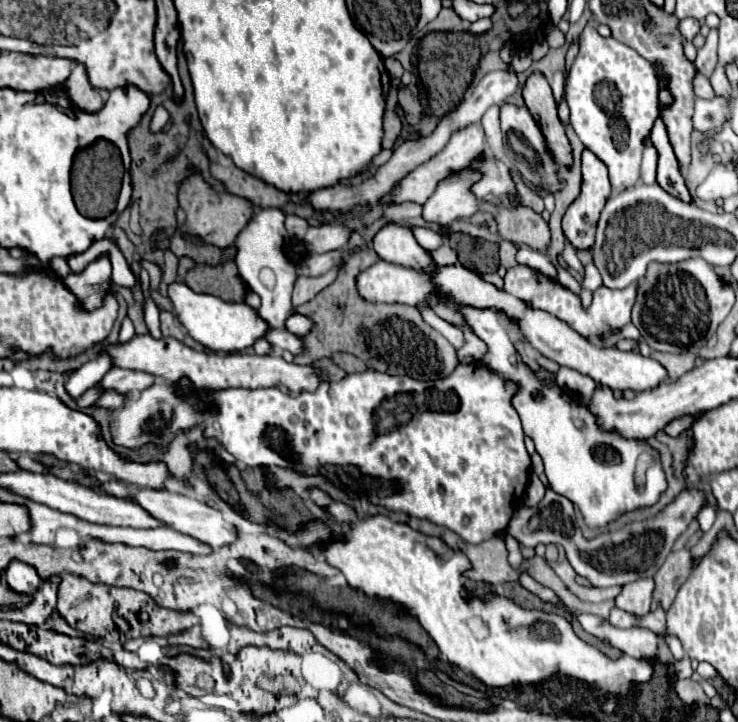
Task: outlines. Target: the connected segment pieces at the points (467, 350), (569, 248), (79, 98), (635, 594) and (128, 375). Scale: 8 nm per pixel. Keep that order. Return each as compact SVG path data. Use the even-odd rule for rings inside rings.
M462 321L458 327L460 327L460 329L464 331L464 335L466 335L464 347L458 349L458 359L460 359L460 363L472 363L472 361L478 363L478 361L484 357L484 353L488 351L486 343L472 331L472 327L470 327L466 321Z
M568 241L566 242L566 245L561 254L564 258L567 266L576 268L576 270L579 272L579 274L583 277L584 267L576 255L576 250Z
M82 63L74 65L68 81L64 81L58 87L68 93L72 105L76 105L78 109L84 109L84 111L92 113L92 111L98 111L102 107L102 95L90 85L86 67Z
M652 579L628 583L622 587L620 595L616 597L616 607L634 615L646 615L650 611L652 589L654 589Z
M112 367L104 377L102 377L102 387L104 389L116 389L120 393L128 393L132 389L144 391L150 385L154 385L154 375L144 373L144 371L128 371L128 369L118 369Z

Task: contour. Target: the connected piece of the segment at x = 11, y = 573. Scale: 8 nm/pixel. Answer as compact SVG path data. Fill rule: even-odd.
M12 561L6 569L4 579L10 585L10 589L14 589L20 595L32 595L42 583L36 569L32 569L32 565L24 565L22 561Z

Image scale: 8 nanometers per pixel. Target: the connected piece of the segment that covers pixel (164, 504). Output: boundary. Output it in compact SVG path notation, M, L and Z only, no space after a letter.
M108 481L108 483L102 483L102 491L108 493L108 495L116 495L116 497L122 497L122 499L132 499L134 503L142 505L152 517L156 517L158 521L166 523L168 527L180 531L180 533L186 533L186 535L192 535L194 539L210 545L212 549L220 549L224 545L230 545L236 541L236 527L232 523L228 523L222 513L218 509L212 509L208 507L206 503L200 503L192 497L186 497L186 495L180 495L180 493L174 493L174 491L168 491L168 489L162 489L162 491L156 491L156 489L130 489L126 483L122 481Z

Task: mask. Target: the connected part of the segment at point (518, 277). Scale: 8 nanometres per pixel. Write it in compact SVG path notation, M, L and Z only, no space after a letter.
M516 265L516 267L508 269L508 273L504 277L504 291L520 297L522 301L528 301L536 309L542 309L542 311L552 313L554 317L566 321L574 331L578 331L580 335L584 335L584 337L590 339L590 337L608 333L610 329L616 329L616 327L620 329L626 323L630 323L630 315L632 315L632 307L634 307L634 301L636 301L638 283L632 283L626 289L608 289L608 287L602 285L600 289L594 291L594 299L592 299L590 309L582 309L580 299L572 291L564 289L560 283L550 281L548 277L536 273L530 267Z

